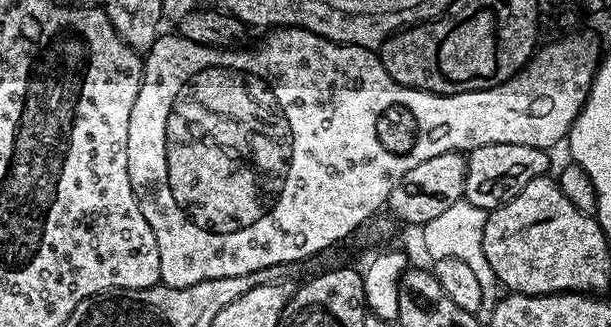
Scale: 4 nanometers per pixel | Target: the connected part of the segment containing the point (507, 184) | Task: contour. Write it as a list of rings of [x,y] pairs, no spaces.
[[[489,141],[463,149],[456,167],[457,196],[464,203],[472,203],[481,209],[493,207],[517,191],[539,169],[538,157],[539,150],[515,141]]]

